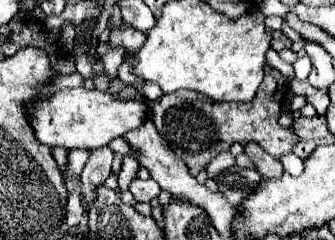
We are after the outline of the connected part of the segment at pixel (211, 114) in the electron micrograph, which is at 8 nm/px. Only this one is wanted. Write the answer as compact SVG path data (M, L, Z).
M269 69L265 73L263 83L257 89L257 95L249 103L225 103L225 101L213 101L209 97L201 97L201 93L169 93L163 95L153 105L153 123L161 135L165 135L165 141L173 151L181 151L181 159L187 163L189 171L197 175L201 169L205 169L211 159L215 159L219 153L229 151L233 143L249 143L257 141L269 155L281 157L285 153L291 153L293 145L297 143L297 137L291 129L279 127L279 109L283 105L287 93L287 81L279 75L279 71Z

